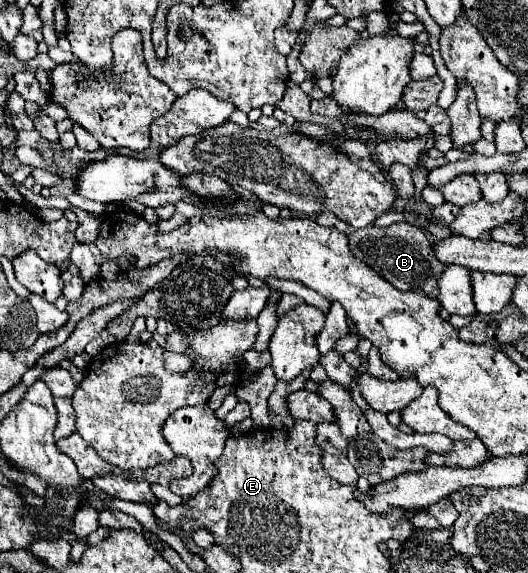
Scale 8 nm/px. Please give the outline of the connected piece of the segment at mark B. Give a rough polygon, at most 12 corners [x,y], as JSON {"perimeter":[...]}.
{"perimeter":[[316,219],[350,241],[354,257],[402,291],[436,297],[432,241],[410,223],[352,229]]}

